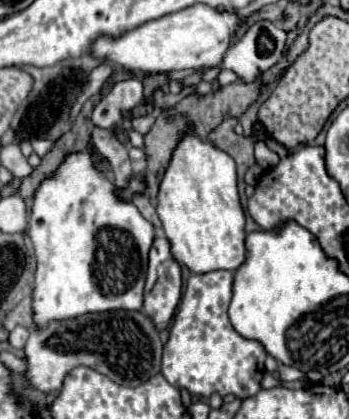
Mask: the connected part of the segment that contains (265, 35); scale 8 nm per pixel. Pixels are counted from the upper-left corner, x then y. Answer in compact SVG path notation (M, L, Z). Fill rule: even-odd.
M258 19L252 25L248 25L246 31L226 51L224 63L220 67L222 69L232 69L242 81L254 81L258 77L258 73L264 73L266 69L270 69L272 65L276 65L280 61L284 45L286 45L286 31L280 29L270 19Z

